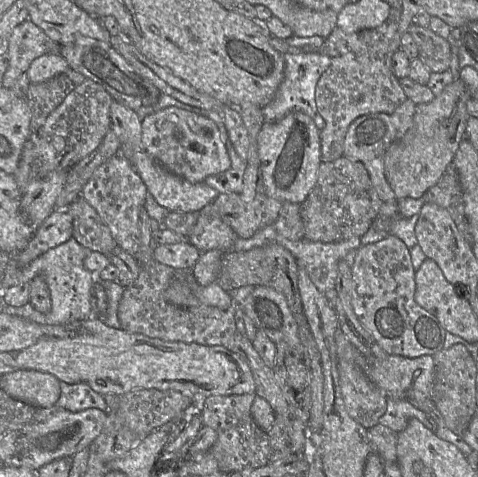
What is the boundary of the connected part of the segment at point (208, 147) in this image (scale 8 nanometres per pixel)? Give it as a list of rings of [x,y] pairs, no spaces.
[[[167,107],[147,115],[141,121],[141,143],[143,149],[167,171],[191,183],[201,183],[206,177],[229,169],[230,158],[221,141],[216,124],[202,115],[178,107]]]

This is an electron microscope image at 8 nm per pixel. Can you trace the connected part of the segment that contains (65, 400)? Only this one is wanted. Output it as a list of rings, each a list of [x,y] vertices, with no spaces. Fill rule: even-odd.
[[[59,381],[60,395],[56,406],[75,412],[86,407],[107,411],[103,395],[94,391],[87,383],[79,381],[67,383]]]

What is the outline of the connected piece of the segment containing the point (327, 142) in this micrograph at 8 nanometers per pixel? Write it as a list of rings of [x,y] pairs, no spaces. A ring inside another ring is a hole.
[[[388,4],[386,15],[379,24],[354,33],[345,33],[339,27],[335,27],[326,38],[325,42],[328,43],[328,46],[336,48],[338,56],[331,58],[330,66],[321,75],[315,88],[317,110],[325,122],[324,127],[320,130],[322,162],[332,162],[343,156],[345,135],[356,118],[374,113],[390,114],[407,98],[390,64],[392,52],[400,46],[398,25],[401,12],[402,6],[395,8]]]

